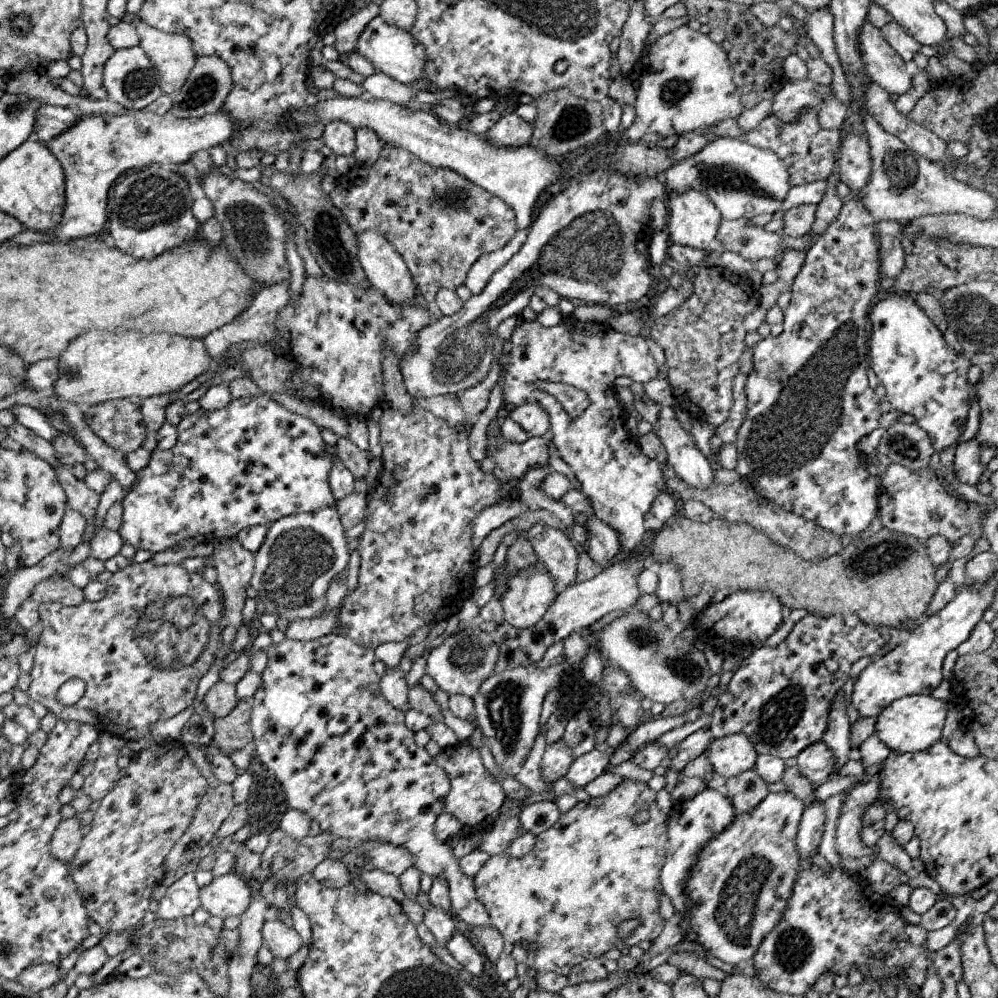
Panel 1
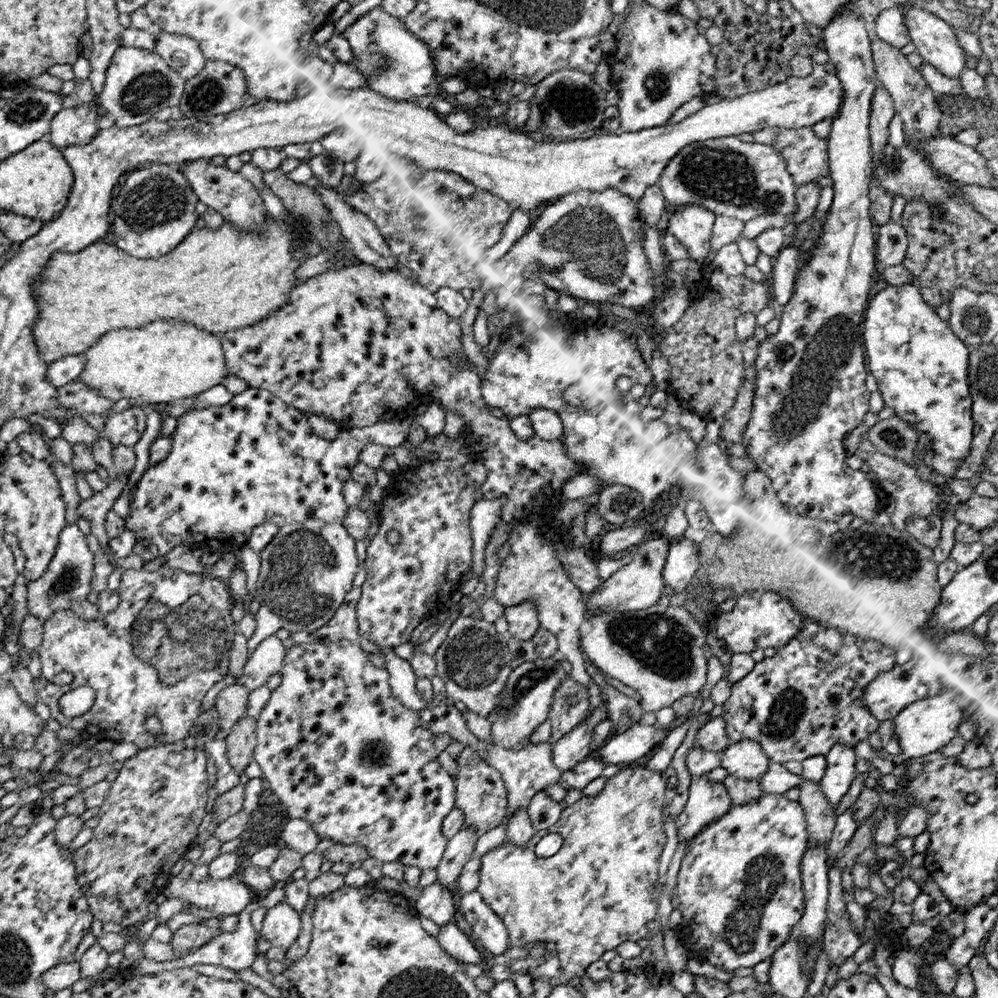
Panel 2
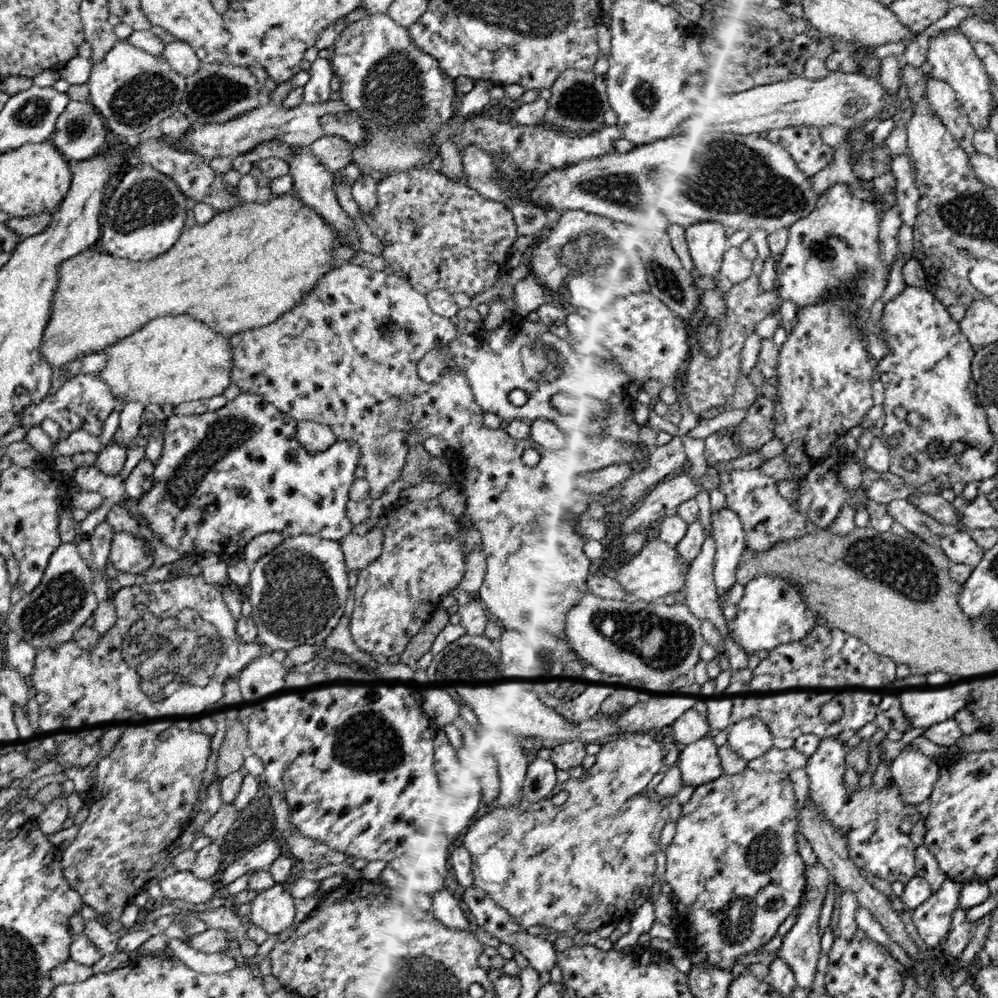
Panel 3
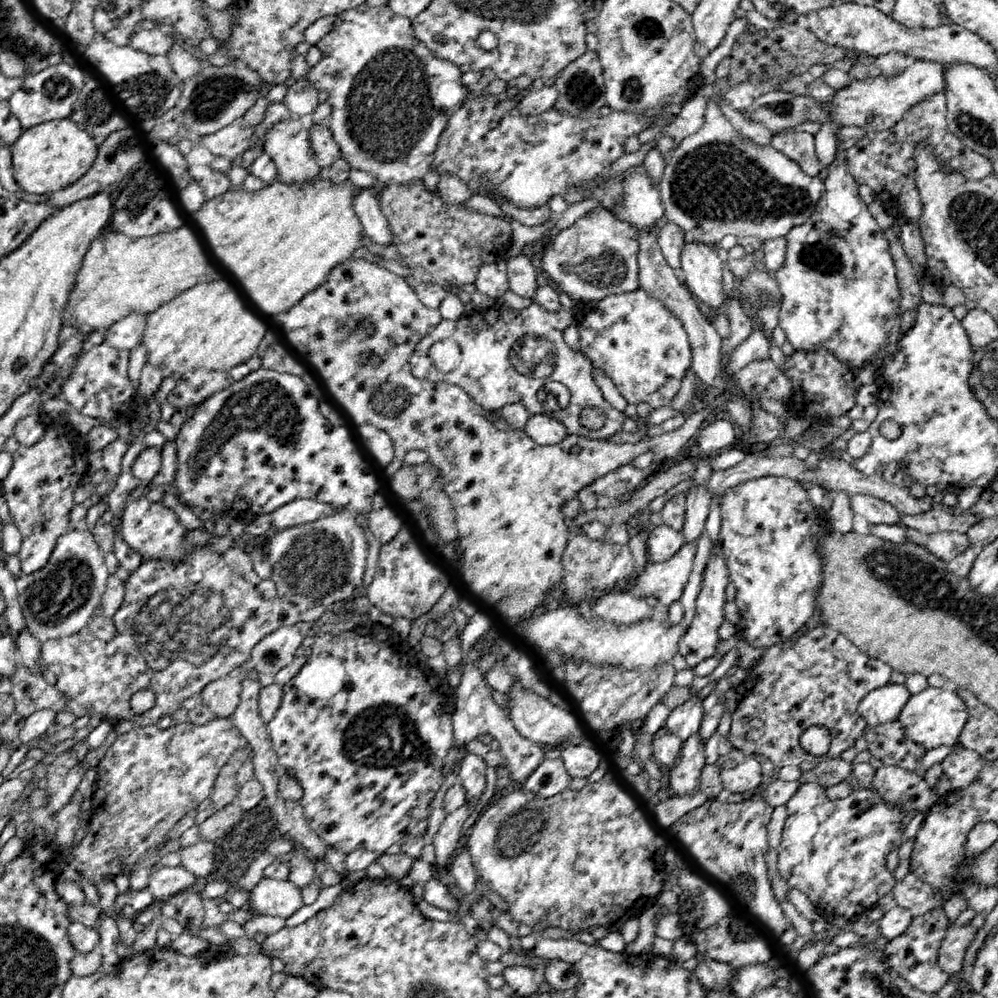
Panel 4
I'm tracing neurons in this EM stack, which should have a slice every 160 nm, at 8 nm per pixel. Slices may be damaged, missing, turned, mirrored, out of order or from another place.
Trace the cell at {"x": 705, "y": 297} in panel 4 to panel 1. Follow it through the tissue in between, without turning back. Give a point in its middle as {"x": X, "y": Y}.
{"x": 693, "y": 220}

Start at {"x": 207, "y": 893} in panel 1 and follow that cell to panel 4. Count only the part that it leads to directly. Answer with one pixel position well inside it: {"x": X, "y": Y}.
{"x": 170, "y": 880}

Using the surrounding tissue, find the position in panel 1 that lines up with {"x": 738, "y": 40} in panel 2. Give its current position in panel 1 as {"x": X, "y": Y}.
{"x": 743, "y": 45}

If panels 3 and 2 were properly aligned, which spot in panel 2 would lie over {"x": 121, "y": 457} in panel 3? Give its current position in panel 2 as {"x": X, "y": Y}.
{"x": 128, "y": 446}

